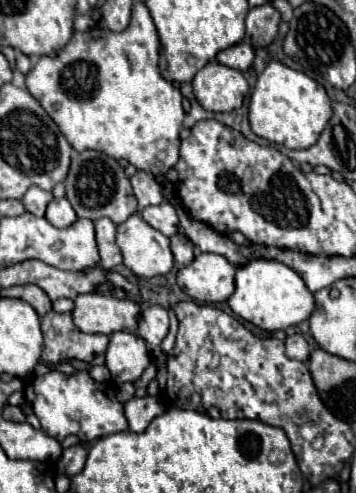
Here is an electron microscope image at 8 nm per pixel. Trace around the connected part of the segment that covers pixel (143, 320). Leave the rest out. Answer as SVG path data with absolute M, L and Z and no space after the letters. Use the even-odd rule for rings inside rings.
M152 305L152 307L146 307L140 311L138 315L138 335L158 347L162 343L162 339L168 335L168 329L170 329L170 317L168 317L168 311L160 305Z

